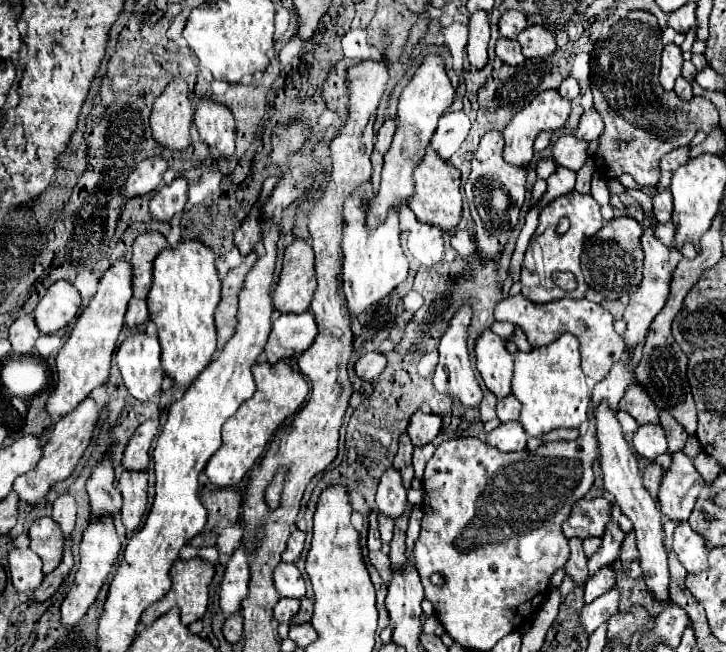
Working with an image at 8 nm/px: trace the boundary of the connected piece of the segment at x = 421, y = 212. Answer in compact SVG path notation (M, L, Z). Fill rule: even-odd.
M427 146L425 158L419 162L419 166L415 168L415 194L413 198L409 198L409 208L413 210L413 214L417 216L417 220L425 222L425 224L433 224L437 228L441 228L443 232L449 232L453 228L457 228L459 220L461 220L461 172L457 168L453 168L451 164L443 162L431 146Z

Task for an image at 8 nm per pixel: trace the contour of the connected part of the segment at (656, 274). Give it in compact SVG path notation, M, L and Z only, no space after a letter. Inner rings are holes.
M649 224L649 228L643 232L641 236L641 246L645 252L645 266L643 266L643 282L639 284L639 290L635 294L629 296L629 304L625 308L625 322L627 322L627 332L625 332L625 342L627 342L627 354L633 354L635 346L645 338L649 324L653 322L653 318L661 312L661 308L665 306L665 300L669 296L669 276L673 272L671 264L669 264L669 248L665 248L657 238L655 238L655 224Z

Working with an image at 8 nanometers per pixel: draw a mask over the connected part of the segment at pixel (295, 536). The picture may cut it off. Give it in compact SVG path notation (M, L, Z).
M295 530L291 534L291 538L289 538L289 542L287 542L287 548L285 548L281 560L289 562L289 564L297 564L299 556L301 556L301 550L303 550L303 542L305 542L305 534L299 532L299 530Z

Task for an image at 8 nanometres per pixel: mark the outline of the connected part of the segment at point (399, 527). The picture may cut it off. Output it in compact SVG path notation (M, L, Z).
M399 518L395 524L395 536L389 544L389 560L391 566L401 572L405 568L405 528L407 528L407 518Z

